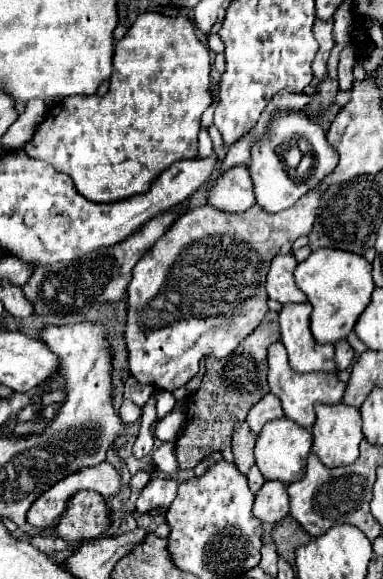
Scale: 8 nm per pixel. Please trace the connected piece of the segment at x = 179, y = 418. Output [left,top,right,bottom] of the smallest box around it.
[155,410,185,442]

